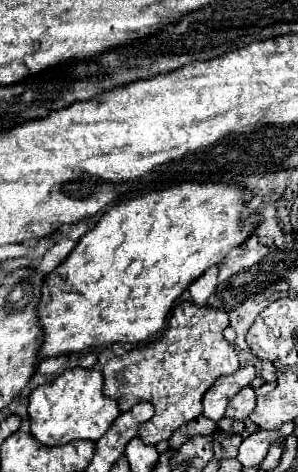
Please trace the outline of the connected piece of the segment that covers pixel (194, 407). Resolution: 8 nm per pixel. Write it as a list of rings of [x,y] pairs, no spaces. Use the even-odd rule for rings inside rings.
[[[182,301],[174,307],[158,339],[134,347],[120,357],[114,355],[112,349],[102,349],[98,353],[106,397],[118,401],[120,409],[132,409],[140,401],[150,401],[154,405],[154,417],[142,423],[138,433],[146,445],[170,439],[174,429],[202,415],[202,397],[208,387],[220,375],[238,371],[238,355],[222,335],[226,327],[228,315],[224,311]]]

